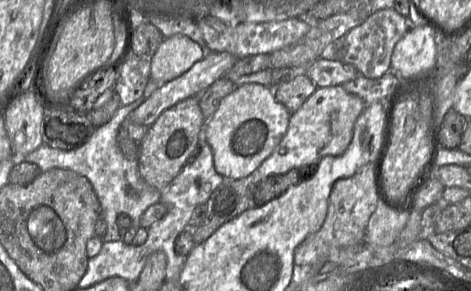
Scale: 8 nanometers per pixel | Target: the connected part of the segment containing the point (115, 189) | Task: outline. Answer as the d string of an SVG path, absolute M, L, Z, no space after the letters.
M151 96L141 97L133 103L121 106L114 117L106 124L96 127L92 137L83 146L72 150L61 150L42 144L39 148L26 155L23 160L36 164L42 172L53 169L71 170L85 177L92 185L101 205L101 216L106 222L104 242L120 241L117 217L126 213L131 217L131 227L140 228L140 218L145 210L159 203L160 191L150 186L141 177L137 159L127 158L117 143L117 134L122 123Z

